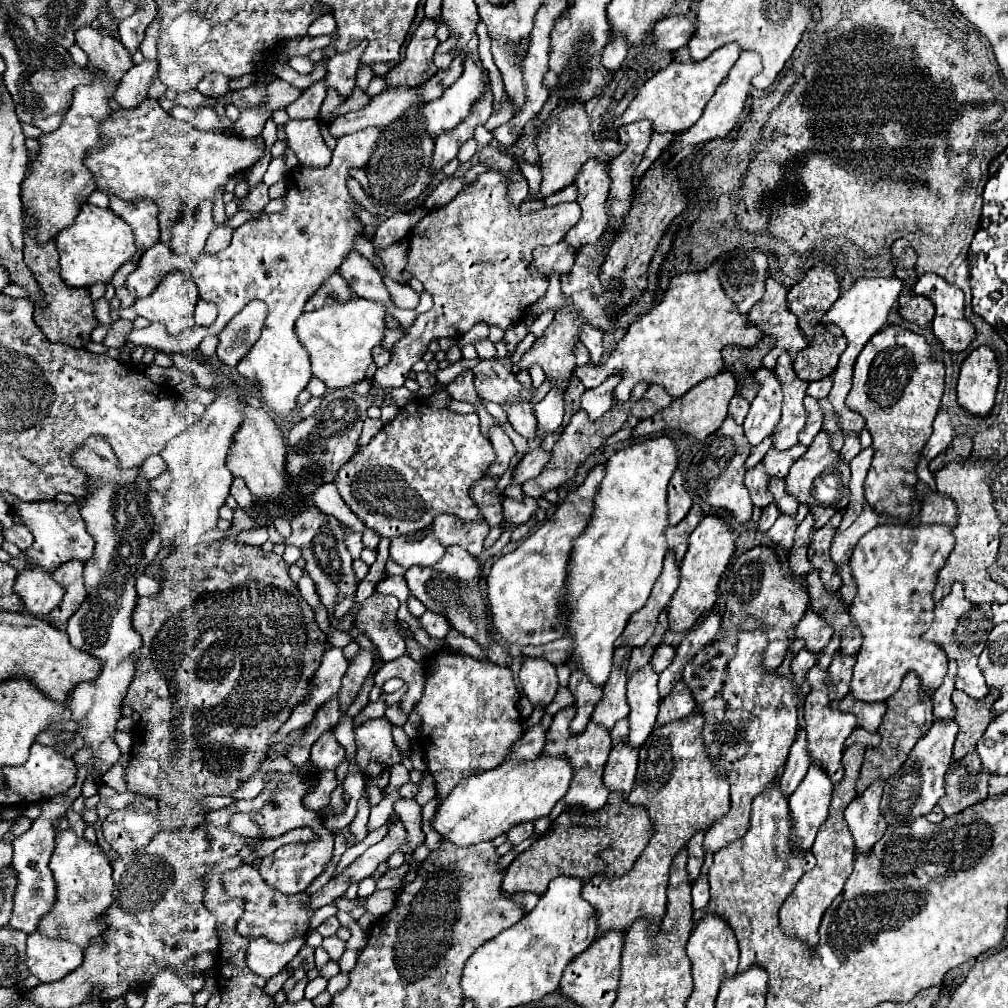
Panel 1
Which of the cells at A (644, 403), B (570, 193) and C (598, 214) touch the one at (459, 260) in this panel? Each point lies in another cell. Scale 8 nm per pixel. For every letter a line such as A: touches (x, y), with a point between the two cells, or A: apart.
A: apart
B: touches (560, 203)
C: touches (579, 218)

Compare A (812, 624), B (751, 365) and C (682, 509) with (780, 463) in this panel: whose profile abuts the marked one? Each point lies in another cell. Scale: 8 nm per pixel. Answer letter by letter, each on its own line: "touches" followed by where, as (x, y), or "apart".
A: apart
B: apart
C: apart

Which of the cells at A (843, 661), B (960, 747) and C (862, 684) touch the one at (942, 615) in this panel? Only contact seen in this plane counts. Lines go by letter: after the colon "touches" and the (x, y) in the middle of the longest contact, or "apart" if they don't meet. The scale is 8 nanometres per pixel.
A: apart
B: touches (970, 695)
C: touches (933, 640)

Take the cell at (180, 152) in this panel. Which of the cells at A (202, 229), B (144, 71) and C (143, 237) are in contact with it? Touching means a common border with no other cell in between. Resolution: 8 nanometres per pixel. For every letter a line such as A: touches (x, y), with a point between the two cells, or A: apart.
A: touches (204, 203)
B: touches (134, 107)
C: touches (139, 200)

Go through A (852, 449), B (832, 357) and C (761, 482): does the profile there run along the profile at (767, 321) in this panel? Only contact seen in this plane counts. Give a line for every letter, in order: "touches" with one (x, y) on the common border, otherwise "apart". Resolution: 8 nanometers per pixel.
A: apart
B: touches (798, 322)
C: apart

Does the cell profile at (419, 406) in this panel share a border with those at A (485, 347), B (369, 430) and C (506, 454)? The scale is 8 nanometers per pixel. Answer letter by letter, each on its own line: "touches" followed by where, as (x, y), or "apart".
A: apart
B: touches (372, 437)
C: touches (494, 454)

